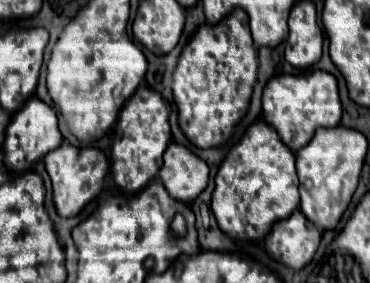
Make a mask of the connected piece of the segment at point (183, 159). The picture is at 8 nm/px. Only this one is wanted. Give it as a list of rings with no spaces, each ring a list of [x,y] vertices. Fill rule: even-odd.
[[[171,142],[165,150],[159,178],[175,200],[193,202],[207,188],[209,166],[189,148]]]

